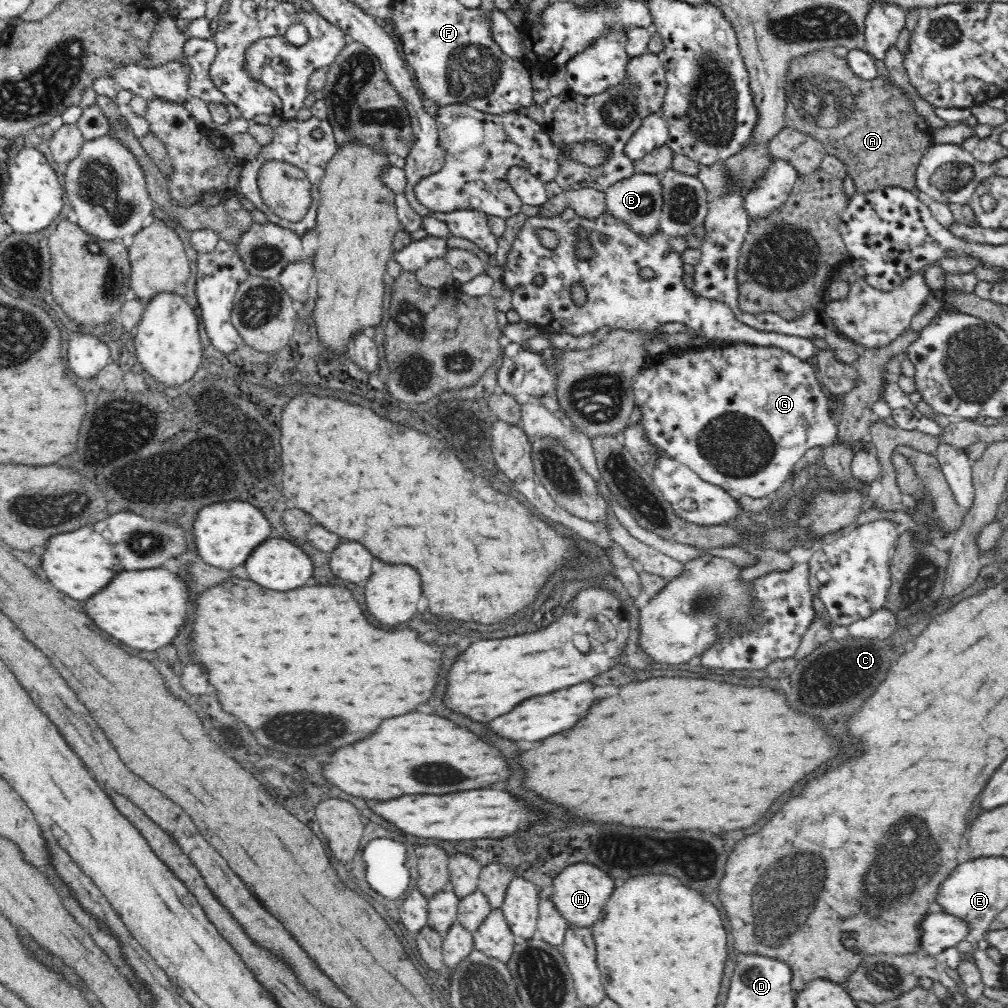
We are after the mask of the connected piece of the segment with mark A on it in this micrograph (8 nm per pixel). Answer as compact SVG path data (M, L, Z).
M826 48L802 54L788 62L786 88L785 124L797 131L822 140L828 155L842 159L847 174L853 178L857 192L865 193L884 187L902 187L917 194L918 198L926 199L917 188L916 169L923 154L935 142L931 136L932 128L926 125L914 106L908 101L901 87L884 82L882 78L864 81L849 68L846 59L836 56Z

